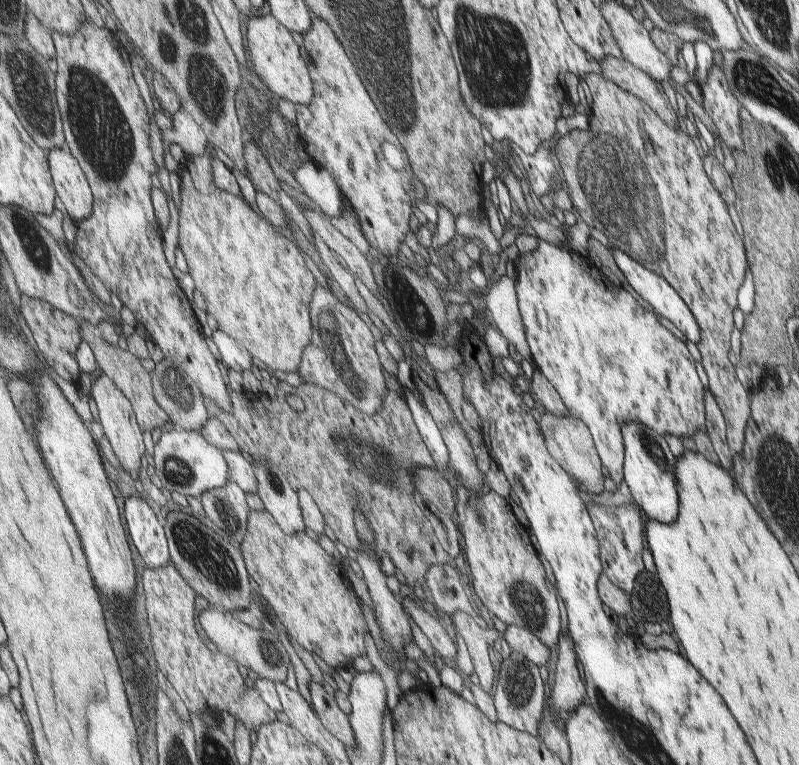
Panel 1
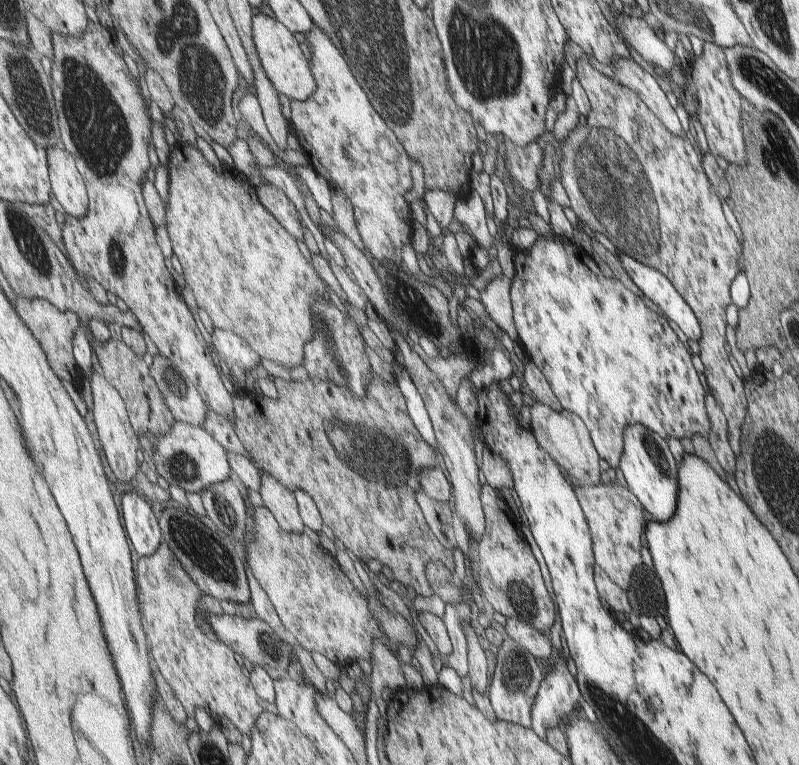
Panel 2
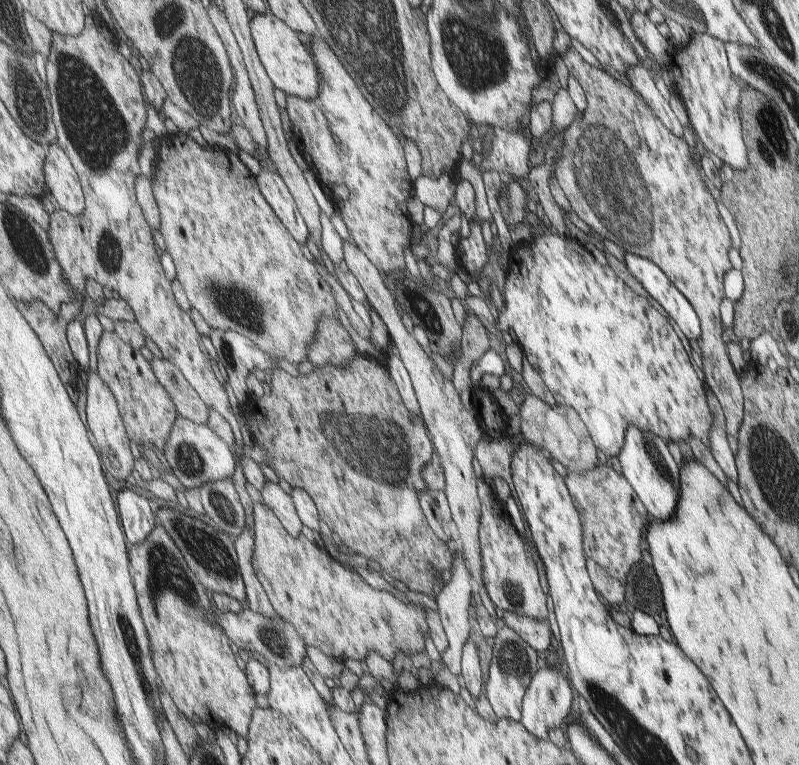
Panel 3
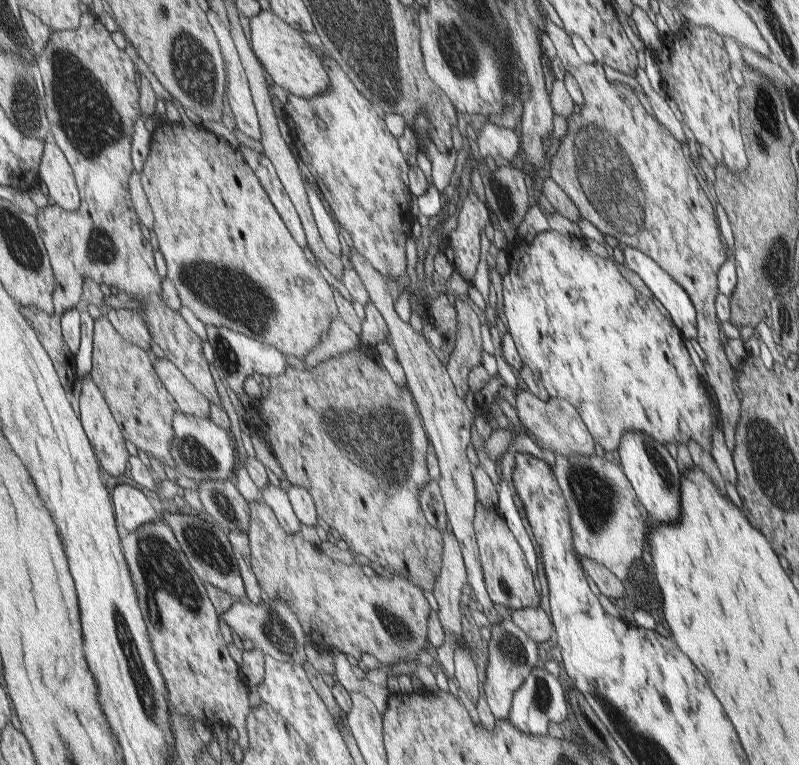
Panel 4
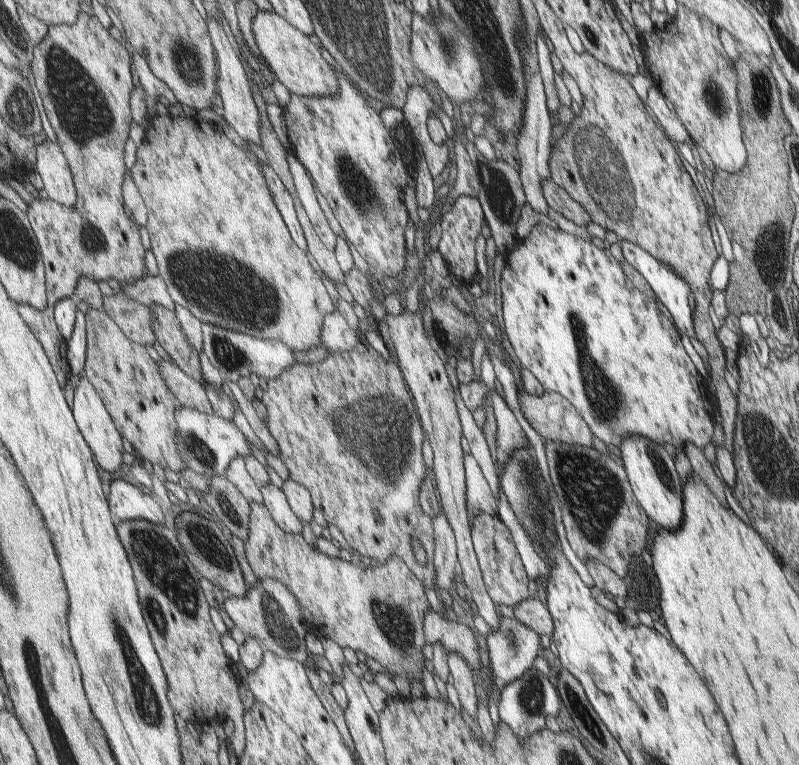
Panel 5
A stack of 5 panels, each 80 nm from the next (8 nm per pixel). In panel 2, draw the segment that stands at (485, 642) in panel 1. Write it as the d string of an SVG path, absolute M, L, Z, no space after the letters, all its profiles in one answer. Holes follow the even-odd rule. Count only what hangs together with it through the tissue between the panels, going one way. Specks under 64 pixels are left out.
M469 620L463 624L463 632L466 638L466 655L468 660L468 676L472 690L483 694L488 694L487 682L487 664L485 663L485 655L477 641L477 636L473 633L469 625Z

